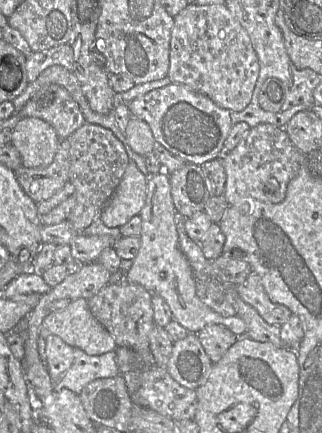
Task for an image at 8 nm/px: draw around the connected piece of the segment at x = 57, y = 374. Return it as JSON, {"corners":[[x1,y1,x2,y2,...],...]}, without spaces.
{"corners":[[57,335,46,337,47,370,51,378,54,391,67,388,76,394,90,382,100,378,112,378,120,374,116,352,111,351,101,355,89,355,80,348,71,346]]}

